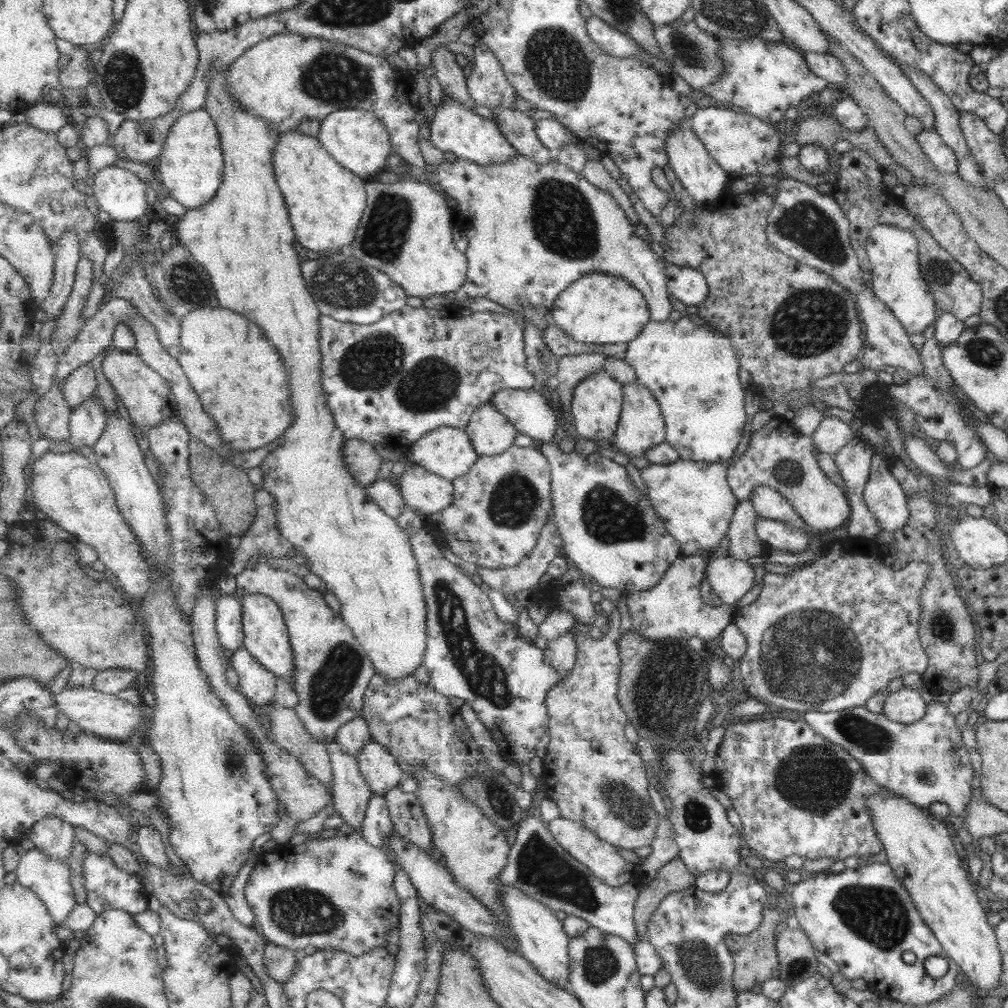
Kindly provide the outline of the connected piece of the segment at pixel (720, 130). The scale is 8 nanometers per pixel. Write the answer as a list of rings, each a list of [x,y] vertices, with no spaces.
[[[710,107],[698,110],[693,120],[693,127],[715,162],[734,177],[746,177],[758,173],[775,177],[780,173],[779,162],[783,156],[778,148],[781,145],[781,137],[768,122],[746,112],[737,114],[731,107],[729,109]]]

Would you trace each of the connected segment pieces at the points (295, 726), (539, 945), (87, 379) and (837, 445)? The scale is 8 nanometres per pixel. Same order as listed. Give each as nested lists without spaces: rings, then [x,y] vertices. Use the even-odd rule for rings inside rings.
[[[276,701],[273,702],[272,724],[269,729],[273,731],[276,740],[290,753],[300,759],[312,774],[316,775],[325,785],[329,786],[333,794],[333,786],[335,774],[333,769],[333,760],[329,751],[329,746],[322,741],[319,741],[308,729],[305,728],[304,722],[298,716],[295,708],[286,708],[279,705]]]
[[[503,886],[503,902],[509,912],[514,932],[521,944],[520,954],[536,965],[539,973],[558,986],[571,988],[571,935],[564,921],[556,916],[552,907],[538,902],[518,886]]]
[[[86,363],[75,370],[63,383],[64,396],[68,399],[73,412],[90,400],[96,394],[96,390],[98,390],[98,378],[92,363]]]
[[[824,417],[811,436],[817,450],[834,455],[854,438],[854,432],[838,417]]]

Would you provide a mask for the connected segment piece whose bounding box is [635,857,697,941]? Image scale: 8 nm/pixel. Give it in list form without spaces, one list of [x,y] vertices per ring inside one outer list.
[[[681,857],[668,866],[664,866],[658,876],[642,888],[637,902],[636,922],[639,937],[642,941],[650,941],[650,921],[655,912],[660,908],[664,899],[672,893],[680,892],[696,884],[696,875],[688,868],[687,863]]]

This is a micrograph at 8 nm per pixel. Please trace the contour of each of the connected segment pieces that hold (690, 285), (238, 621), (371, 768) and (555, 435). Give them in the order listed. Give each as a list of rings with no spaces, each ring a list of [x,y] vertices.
[[[669,264],[669,286],[674,294],[685,305],[698,306],[709,295],[709,286],[705,276],[693,266]]]
[[[224,596],[218,601],[220,640],[230,653],[244,650],[246,643],[244,604],[240,596]]]
[[[376,740],[364,747],[359,763],[375,794],[388,794],[400,784],[404,769],[399,758],[387,746]]]
[[[533,388],[504,389],[491,398],[491,403],[508,415],[520,432],[532,439],[544,443],[558,442],[563,429],[558,426],[558,414],[546,397]]]

